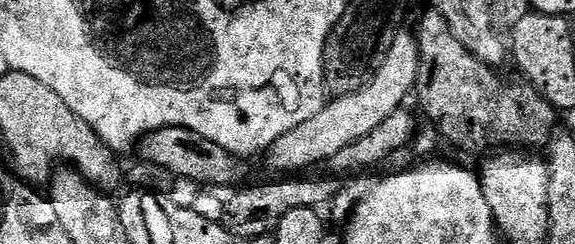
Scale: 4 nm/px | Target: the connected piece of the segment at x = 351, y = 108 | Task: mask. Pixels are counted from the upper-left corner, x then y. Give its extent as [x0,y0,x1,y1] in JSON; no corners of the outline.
[268,28,419,172]

